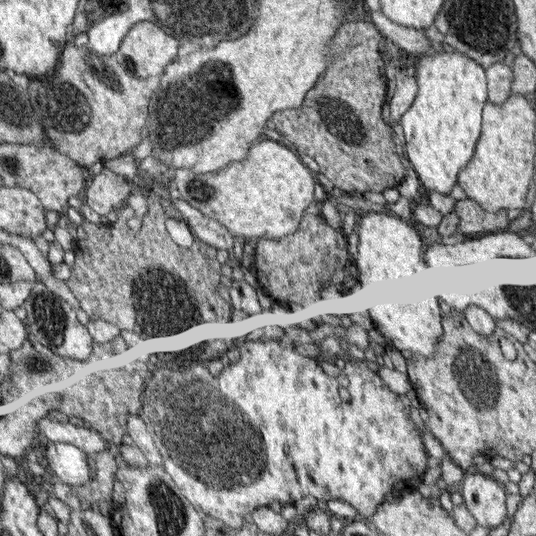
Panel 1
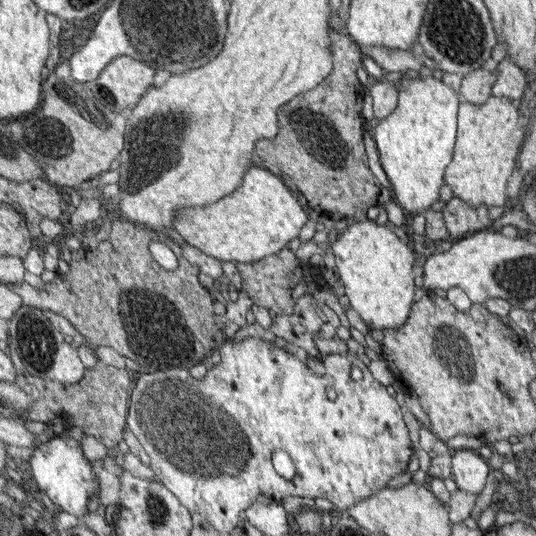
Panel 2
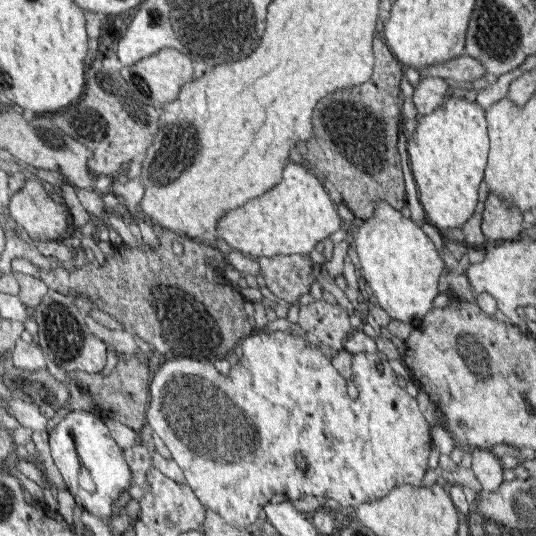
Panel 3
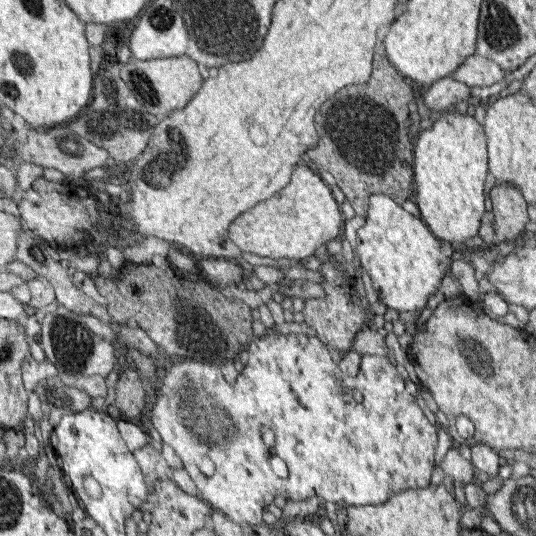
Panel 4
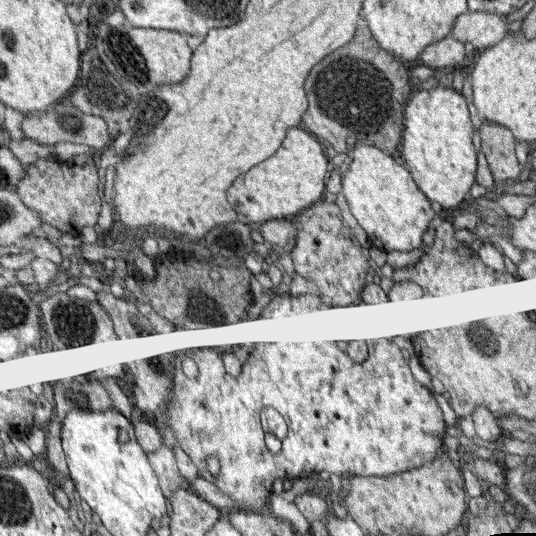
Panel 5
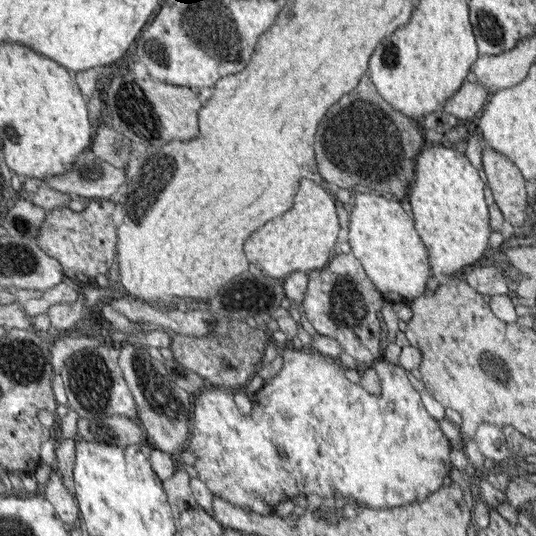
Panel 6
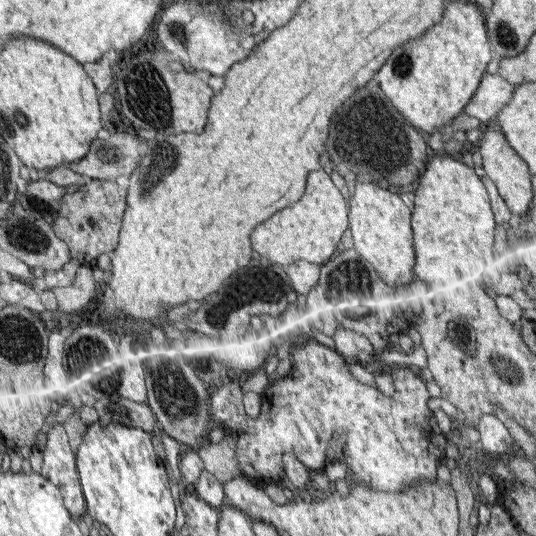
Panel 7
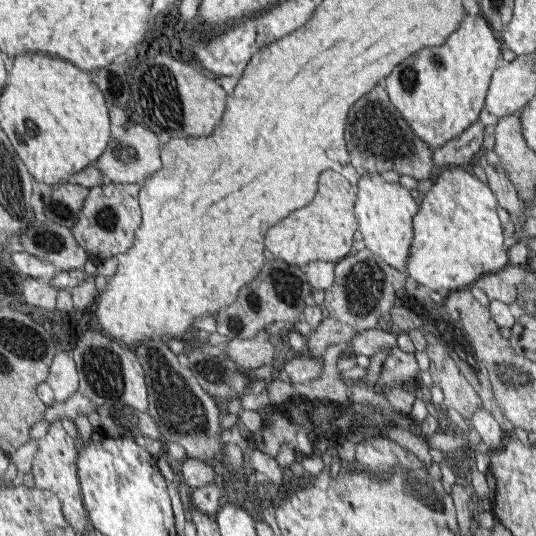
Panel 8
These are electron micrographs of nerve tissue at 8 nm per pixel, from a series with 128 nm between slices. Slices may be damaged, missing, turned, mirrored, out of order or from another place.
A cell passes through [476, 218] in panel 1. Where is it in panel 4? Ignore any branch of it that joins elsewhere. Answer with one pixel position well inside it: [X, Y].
[509, 207]

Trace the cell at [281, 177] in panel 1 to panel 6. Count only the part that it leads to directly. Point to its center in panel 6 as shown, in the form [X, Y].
[303, 241]

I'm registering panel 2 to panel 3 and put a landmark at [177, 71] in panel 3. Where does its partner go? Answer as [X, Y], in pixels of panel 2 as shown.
[144, 82]

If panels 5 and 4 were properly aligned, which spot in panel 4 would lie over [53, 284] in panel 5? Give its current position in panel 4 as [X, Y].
[60, 309]

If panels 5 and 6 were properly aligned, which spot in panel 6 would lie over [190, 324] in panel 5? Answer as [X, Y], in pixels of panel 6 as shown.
[197, 371]

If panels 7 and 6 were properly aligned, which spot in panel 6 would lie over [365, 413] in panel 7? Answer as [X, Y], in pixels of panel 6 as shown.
[364, 423]

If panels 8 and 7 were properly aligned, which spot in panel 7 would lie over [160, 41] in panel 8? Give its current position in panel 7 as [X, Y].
[154, 43]

